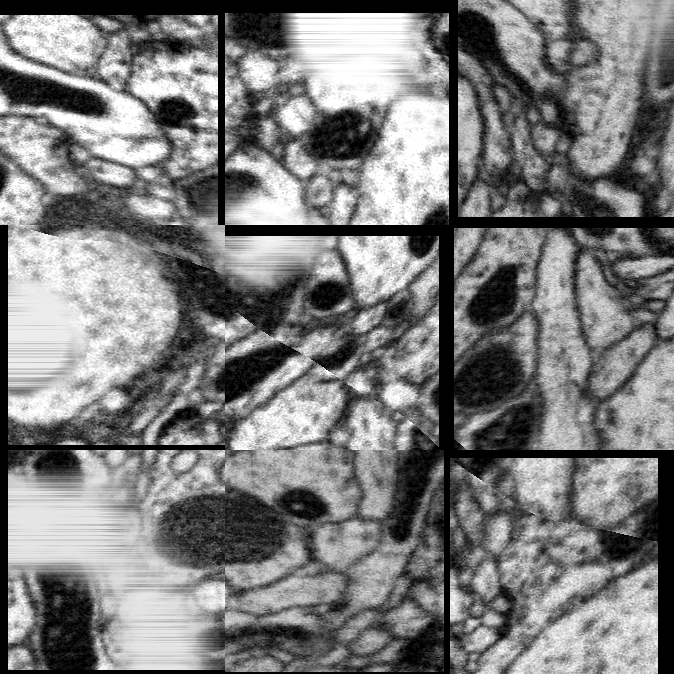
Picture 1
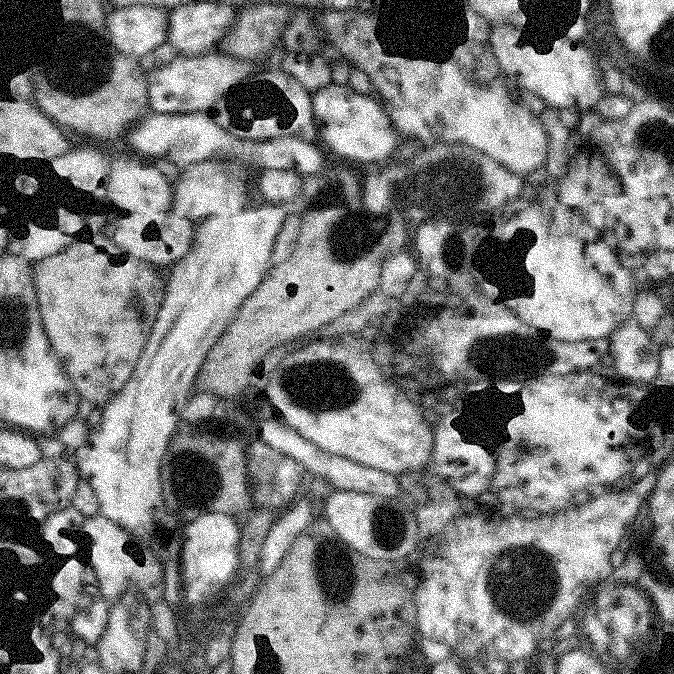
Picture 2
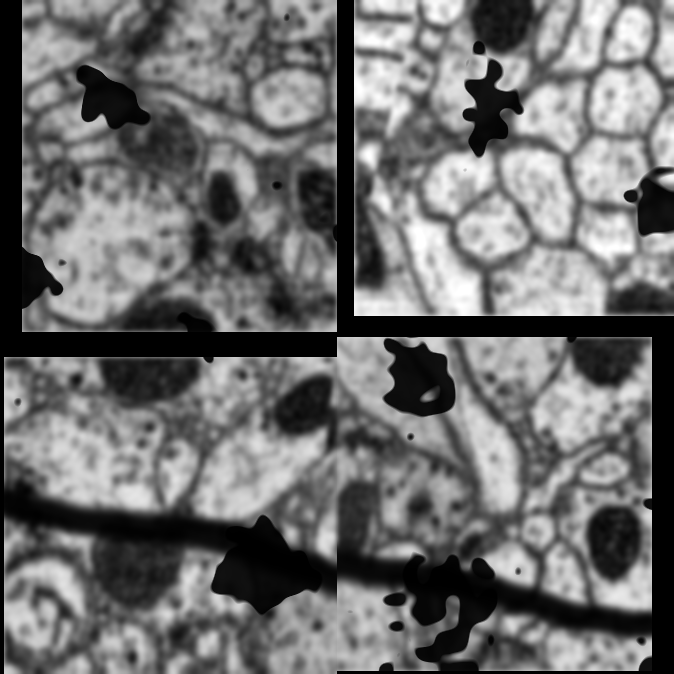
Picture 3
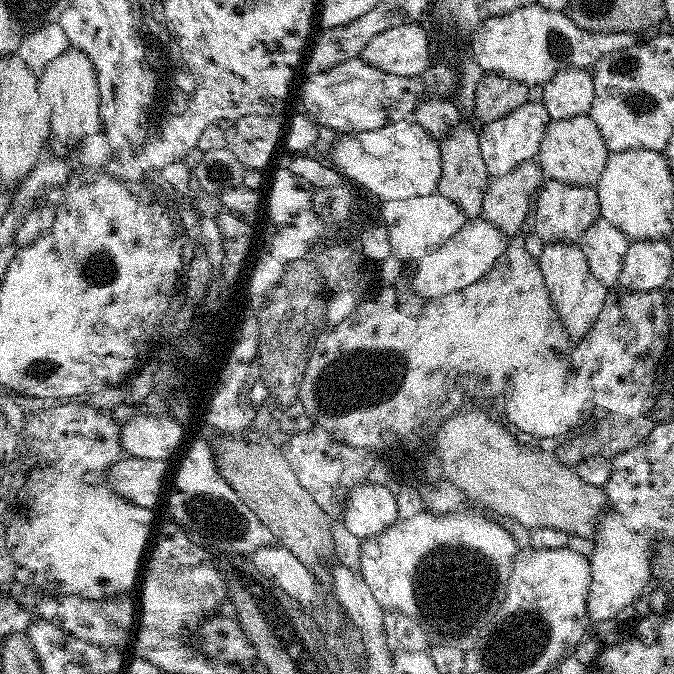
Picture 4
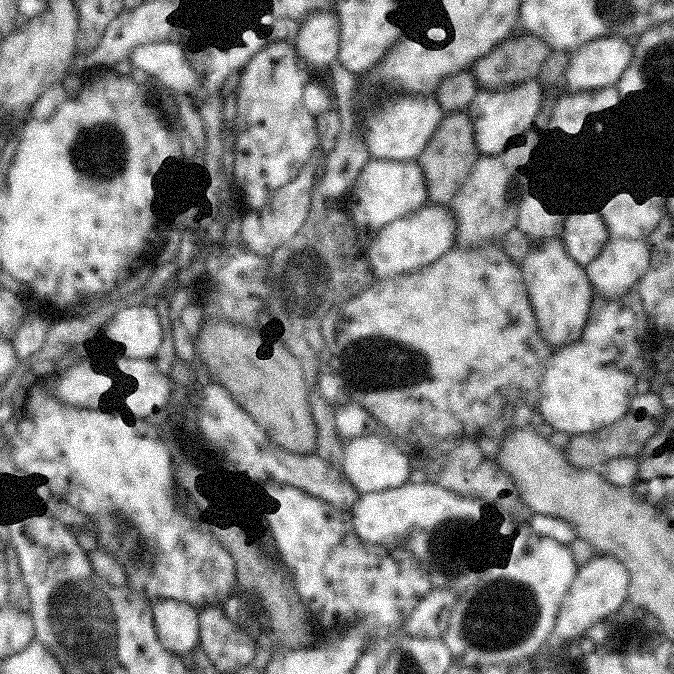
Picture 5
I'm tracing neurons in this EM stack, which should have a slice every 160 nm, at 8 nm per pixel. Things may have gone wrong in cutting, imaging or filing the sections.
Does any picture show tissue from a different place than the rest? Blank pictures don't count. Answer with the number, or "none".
1

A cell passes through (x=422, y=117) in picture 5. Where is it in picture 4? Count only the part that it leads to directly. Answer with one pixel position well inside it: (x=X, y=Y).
(x=396, y=163)

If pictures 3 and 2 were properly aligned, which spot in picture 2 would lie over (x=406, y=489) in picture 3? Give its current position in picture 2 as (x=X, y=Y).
(x=204, y=469)

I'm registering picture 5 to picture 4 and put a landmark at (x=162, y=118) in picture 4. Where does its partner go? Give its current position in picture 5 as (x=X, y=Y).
(x=156, y=0)

